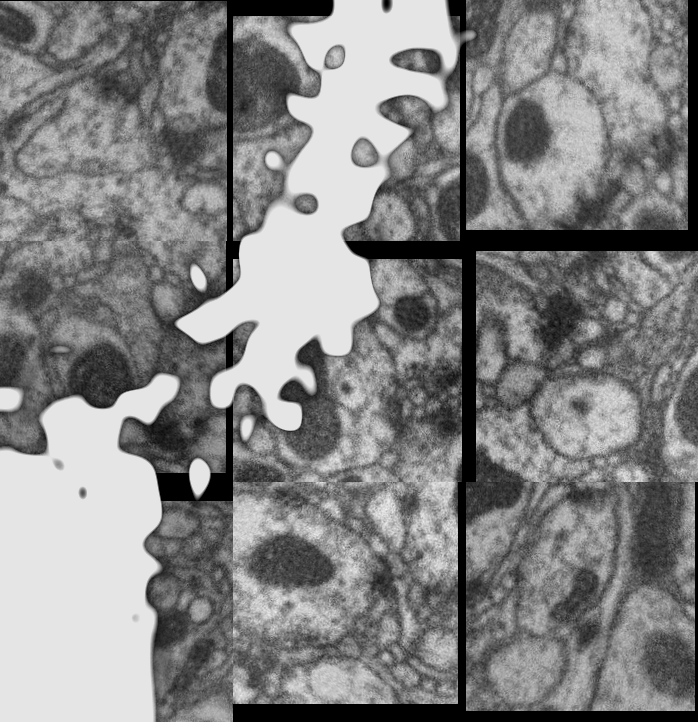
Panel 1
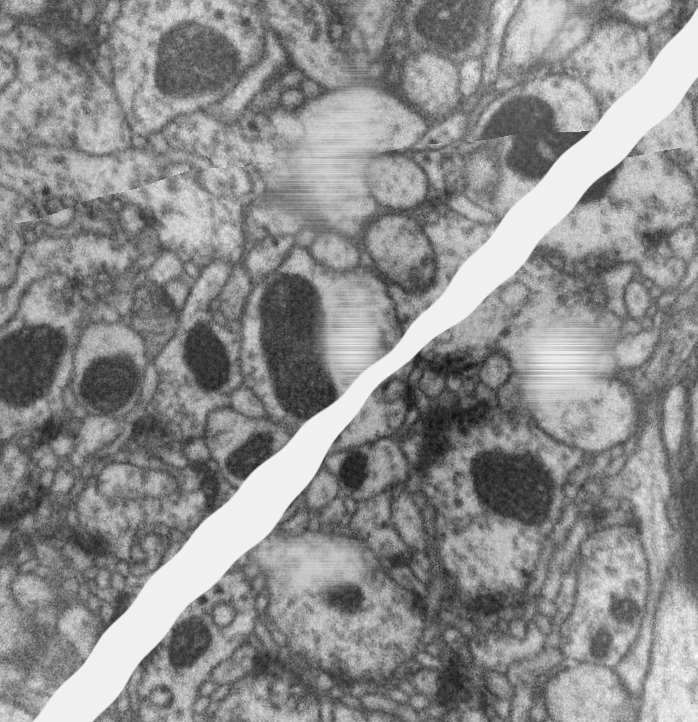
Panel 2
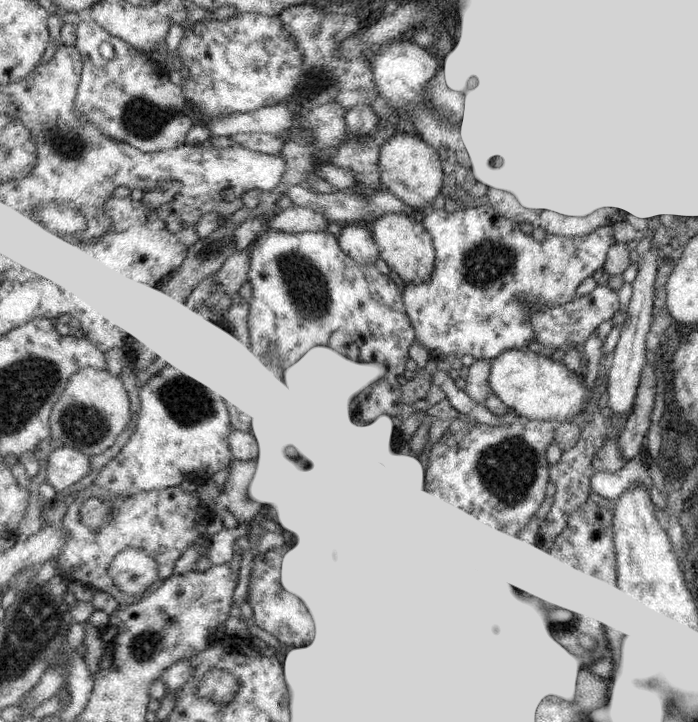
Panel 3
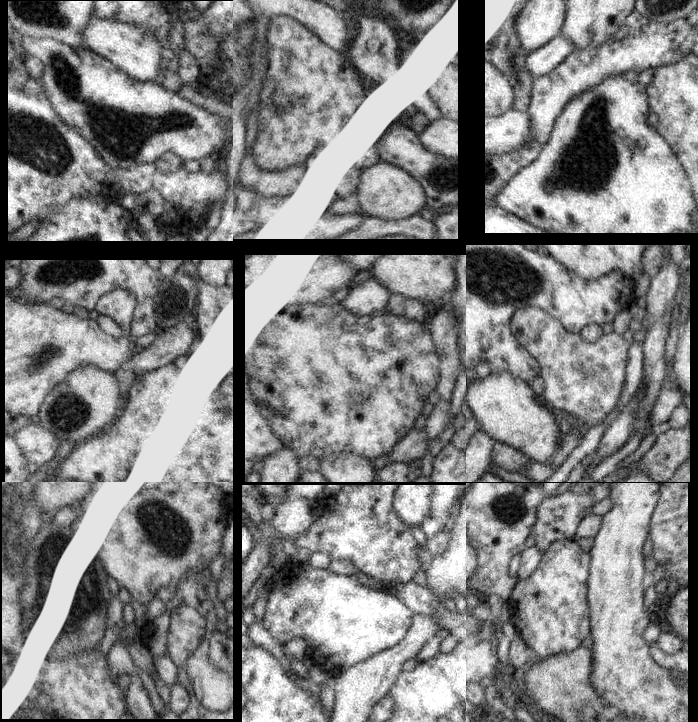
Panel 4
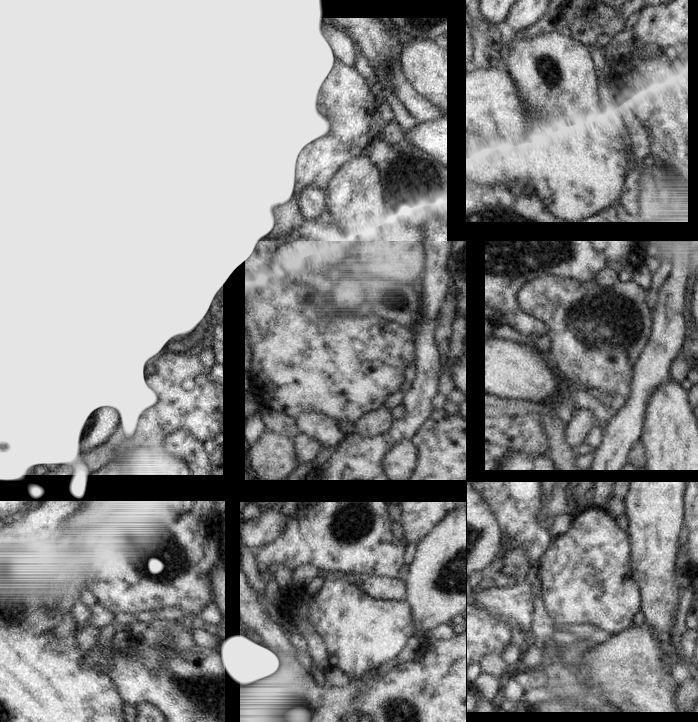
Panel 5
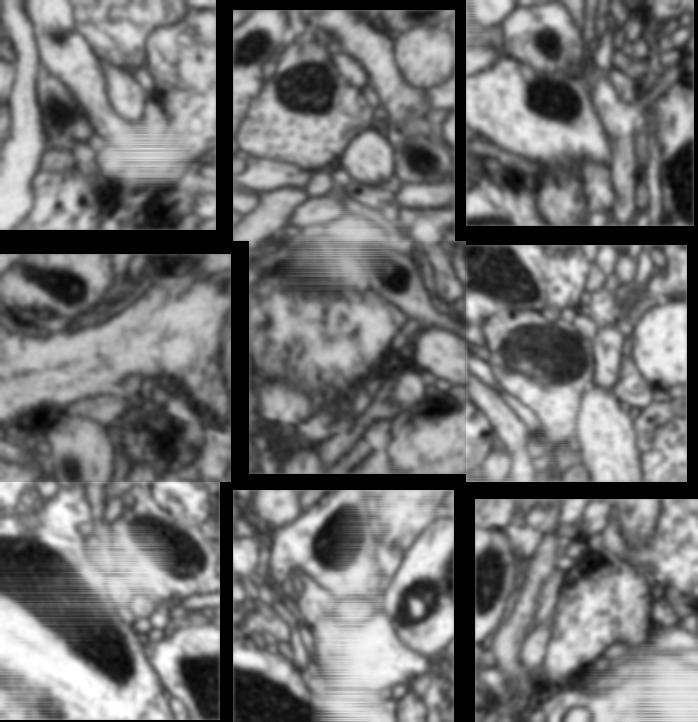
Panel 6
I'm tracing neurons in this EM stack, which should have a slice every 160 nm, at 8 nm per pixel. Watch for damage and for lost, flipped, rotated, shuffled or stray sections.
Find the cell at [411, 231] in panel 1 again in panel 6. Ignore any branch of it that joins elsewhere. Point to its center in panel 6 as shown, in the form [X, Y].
[369, 158]

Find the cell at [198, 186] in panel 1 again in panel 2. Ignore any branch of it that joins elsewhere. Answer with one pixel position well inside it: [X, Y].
[227, 179]

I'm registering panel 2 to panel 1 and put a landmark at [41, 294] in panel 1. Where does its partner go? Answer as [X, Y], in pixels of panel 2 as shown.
[68, 294]

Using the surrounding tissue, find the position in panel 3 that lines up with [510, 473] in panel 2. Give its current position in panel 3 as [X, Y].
[499, 453]

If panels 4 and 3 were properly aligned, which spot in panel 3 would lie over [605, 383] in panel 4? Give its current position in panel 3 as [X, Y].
[593, 327]

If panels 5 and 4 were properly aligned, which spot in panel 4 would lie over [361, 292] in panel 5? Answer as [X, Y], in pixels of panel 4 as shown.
[377, 305]

